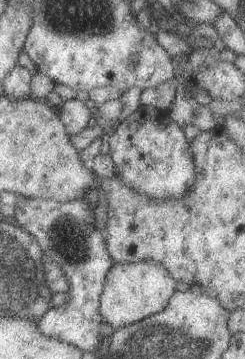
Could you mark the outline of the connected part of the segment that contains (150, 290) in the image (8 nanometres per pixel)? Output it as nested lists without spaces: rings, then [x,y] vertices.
[[[155,260],[116,263],[103,294],[103,318],[114,329],[126,328],[164,312],[178,292],[178,281],[170,269]]]

